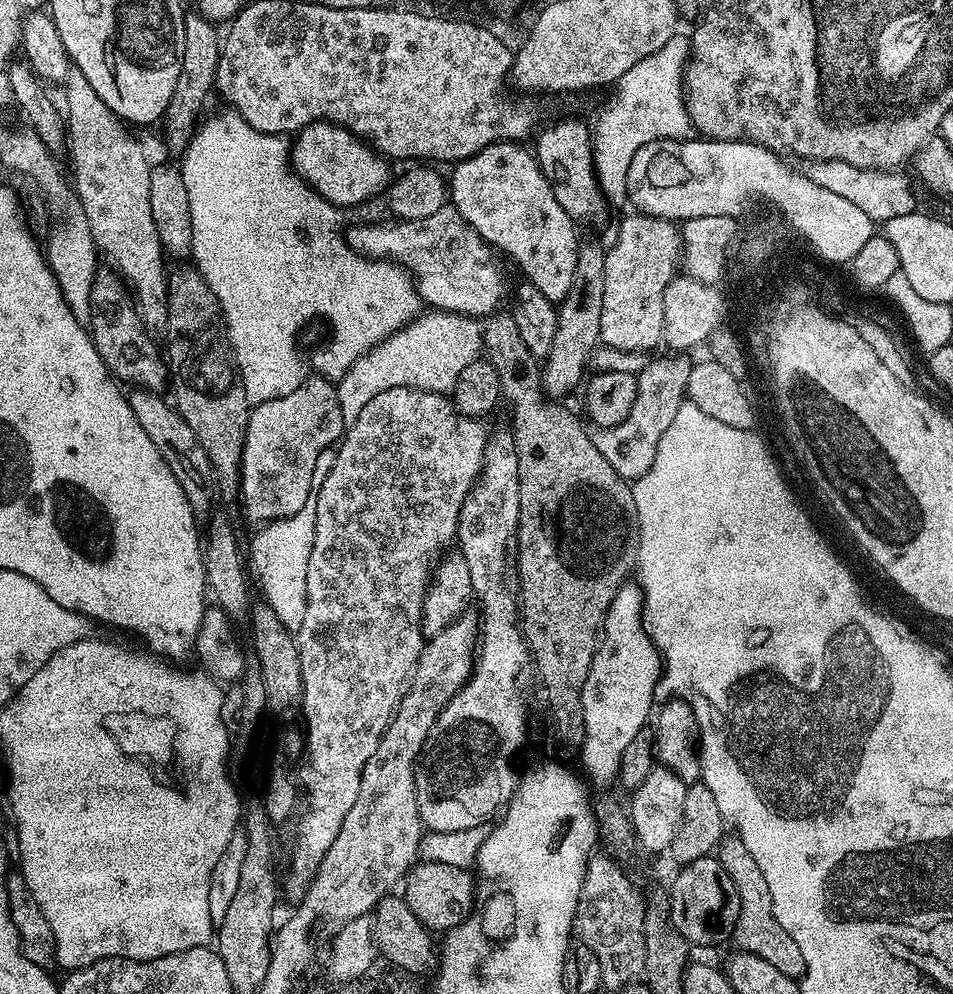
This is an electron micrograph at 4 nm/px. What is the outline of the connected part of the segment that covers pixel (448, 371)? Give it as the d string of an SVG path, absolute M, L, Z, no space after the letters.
M440 309L420 313L406 327L393 332L370 351L361 353L358 356L359 359L343 374L341 380L337 381L336 393L339 406L342 408L344 424L347 426L354 423L370 399L377 394L382 394L385 390L412 388L440 395L451 393L463 370L481 357L483 347L483 325L475 317L469 317L463 313L444 312Z

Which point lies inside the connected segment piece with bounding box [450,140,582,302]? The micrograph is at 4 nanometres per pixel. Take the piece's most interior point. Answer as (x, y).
(501, 191)

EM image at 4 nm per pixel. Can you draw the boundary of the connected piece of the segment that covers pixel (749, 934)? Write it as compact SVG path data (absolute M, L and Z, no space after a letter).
M728 834L720 841L718 859L726 874L734 878L734 886L738 890L740 899L740 913L734 933L735 947L741 952L749 952L758 958L764 958L770 962L770 966L782 970L782 974L793 978L804 975L804 959L802 950L798 950L798 942L782 930L778 918L774 918L774 906L770 898L770 886L766 886L766 874L764 869L758 866L754 858L750 858L750 850L746 850L744 843L740 841L739 835Z

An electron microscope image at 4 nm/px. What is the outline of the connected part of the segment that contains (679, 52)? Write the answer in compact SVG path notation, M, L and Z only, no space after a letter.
M682 32L673 35L661 50L647 55L622 74L614 85L614 97L592 128L596 173L605 201L612 207L629 201L630 164L638 150L656 140L685 140L694 134L684 95L684 69L691 56L691 41Z

